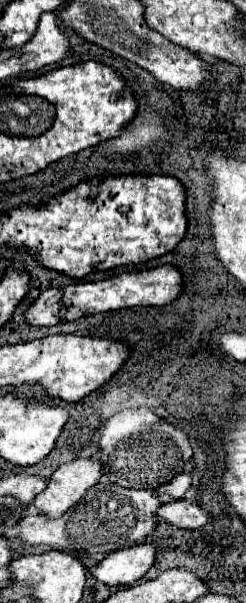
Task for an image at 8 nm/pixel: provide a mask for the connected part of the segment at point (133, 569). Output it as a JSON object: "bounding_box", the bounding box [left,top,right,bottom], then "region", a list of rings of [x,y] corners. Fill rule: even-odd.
{"bounding_box":[92,543,156,587],"region":[[[148,543],[126,547],[126,549],[118,549],[118,551],[106,555],[100,561],[92,569],[92,575],[100,583],[110,585],[110,587],[136,583],[152,567],[154,553],[156,553],[156,549],[152,545],[148,545]]]}

